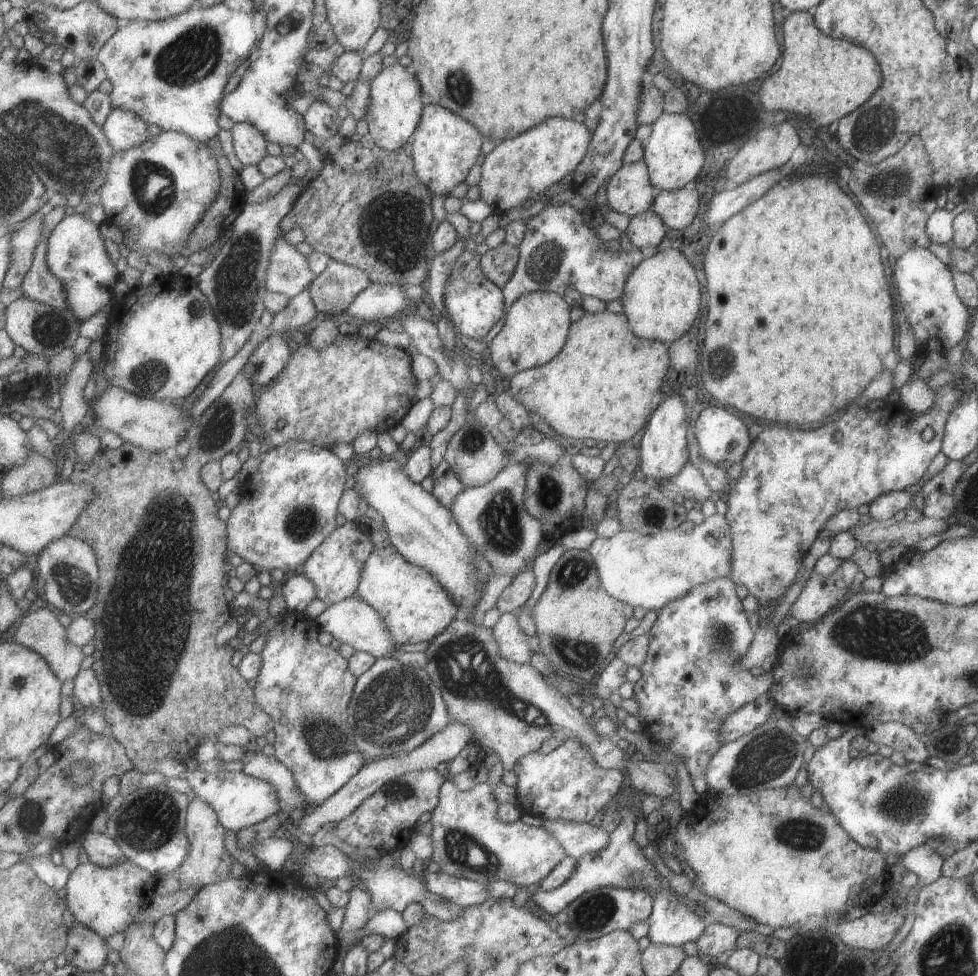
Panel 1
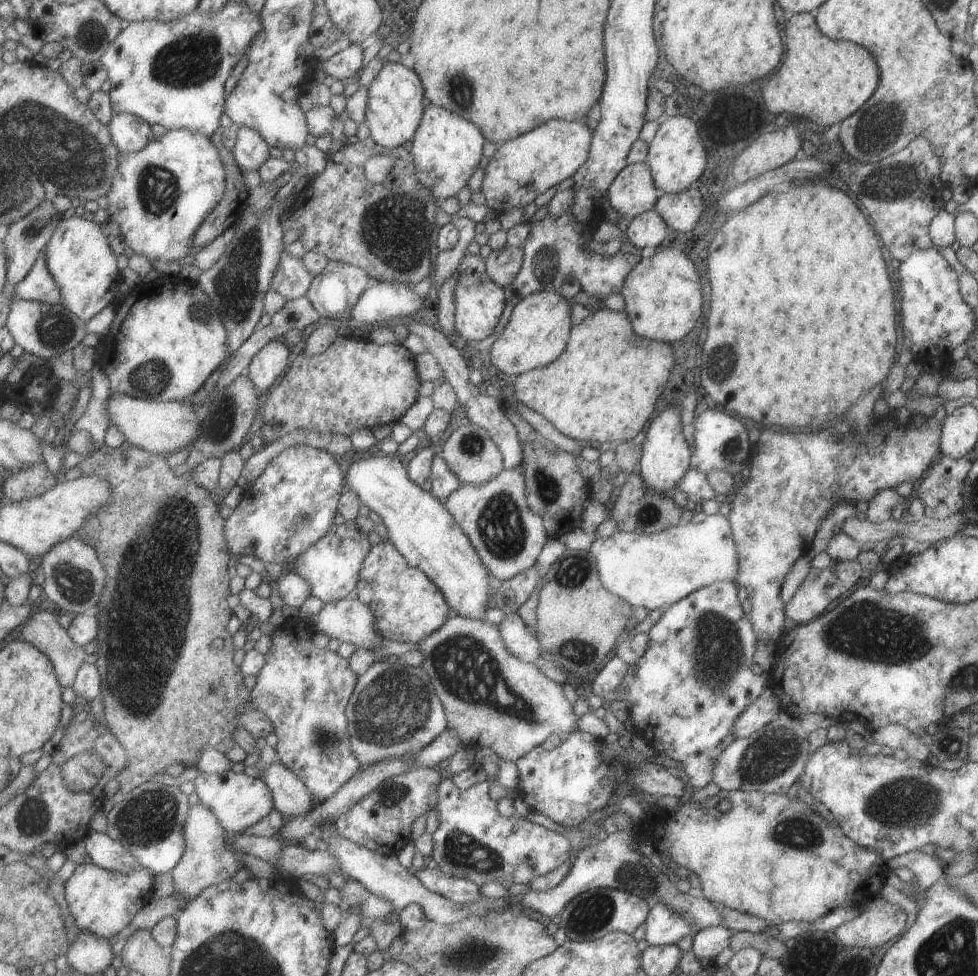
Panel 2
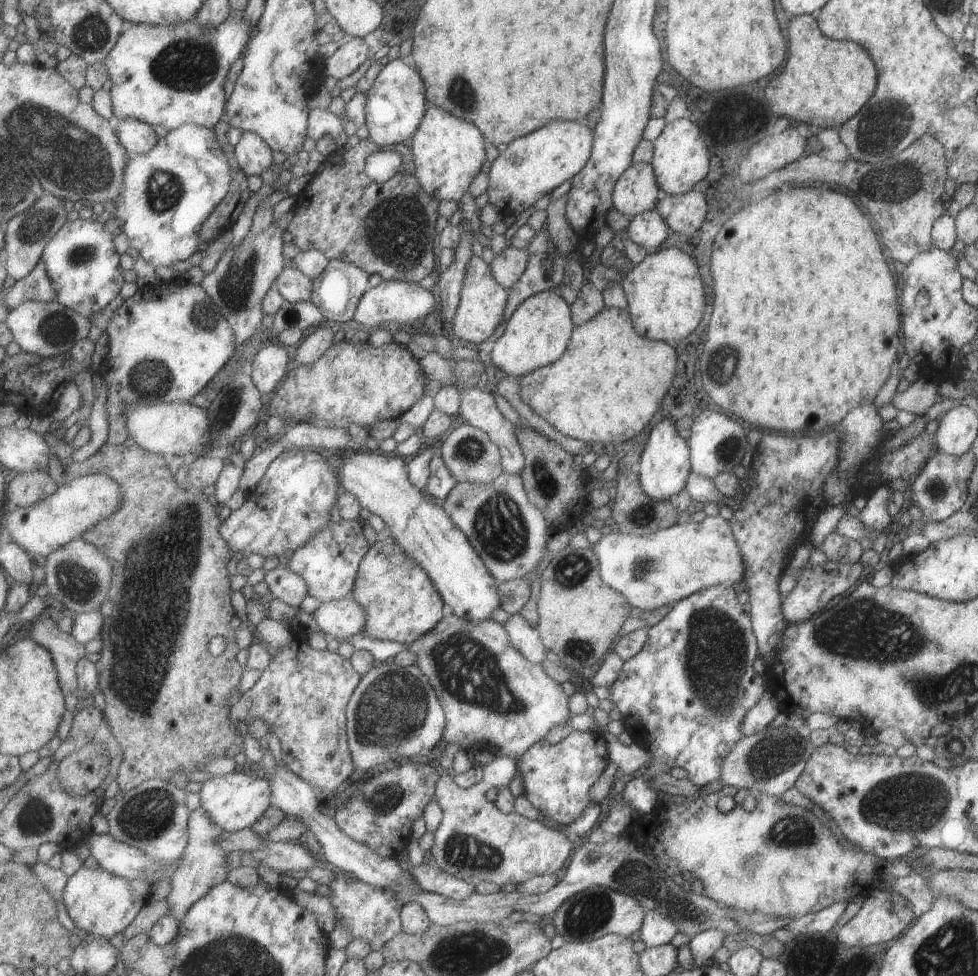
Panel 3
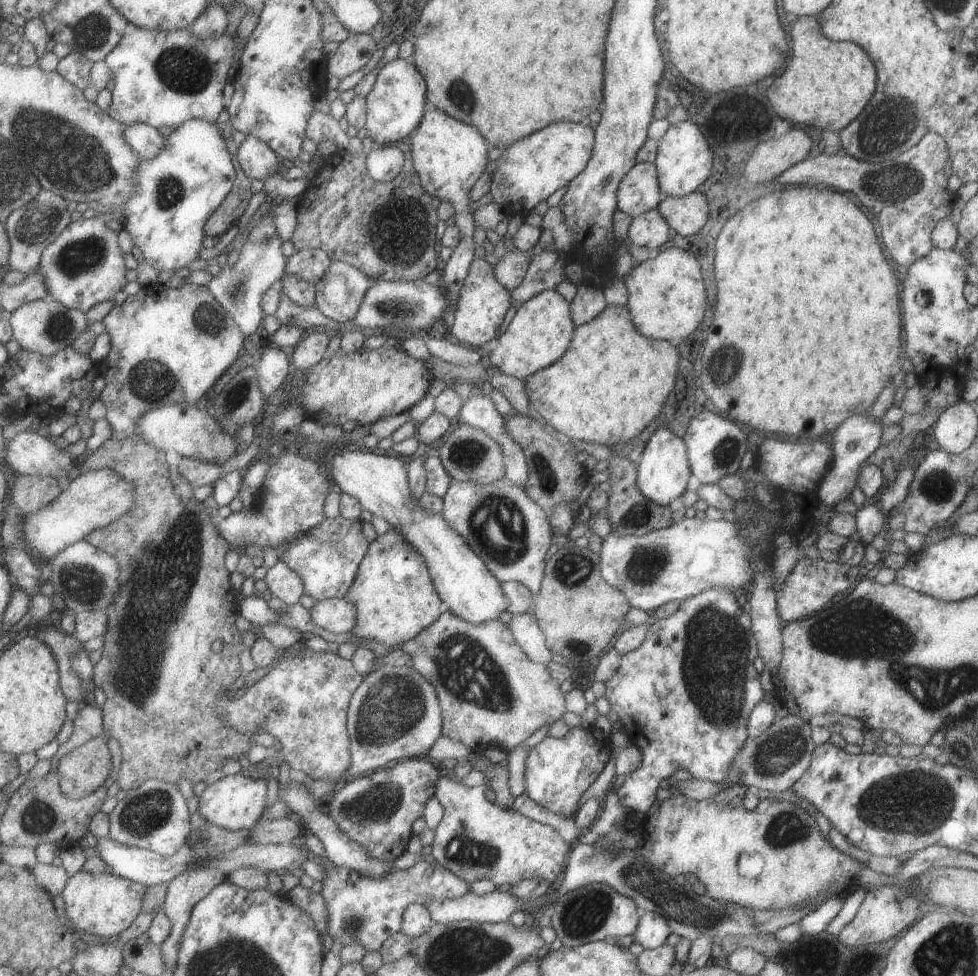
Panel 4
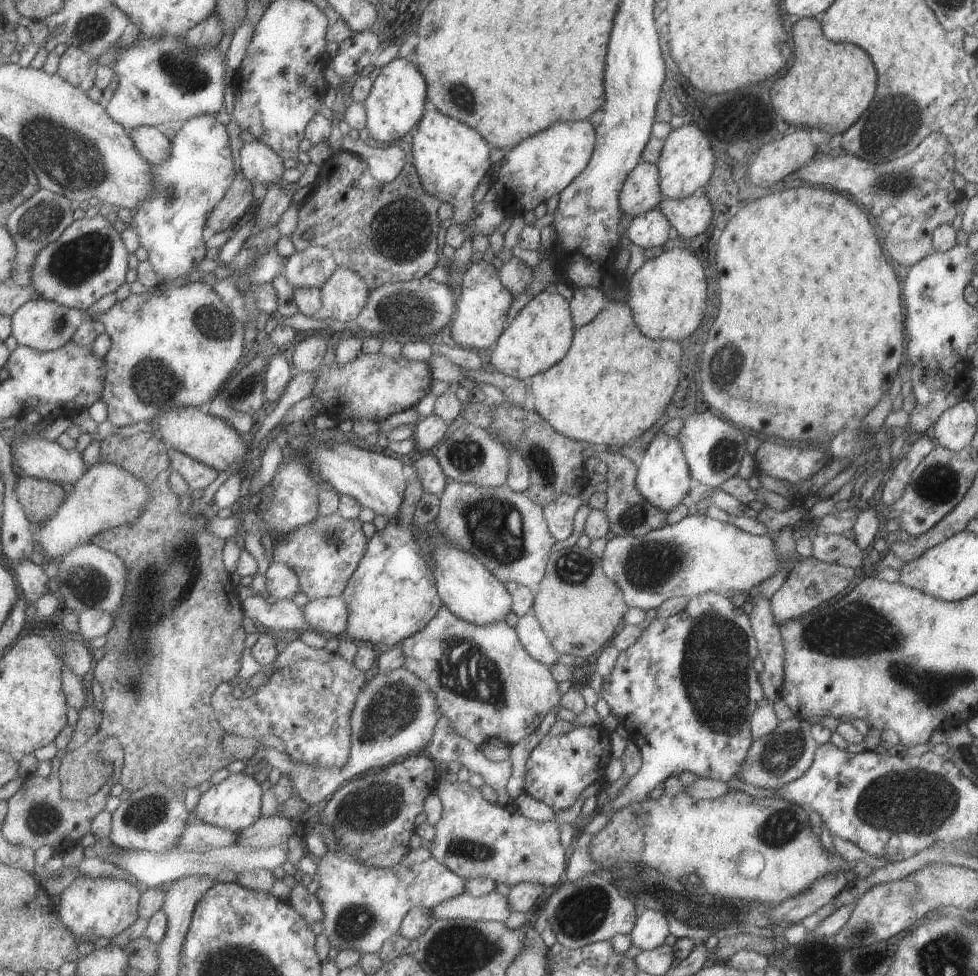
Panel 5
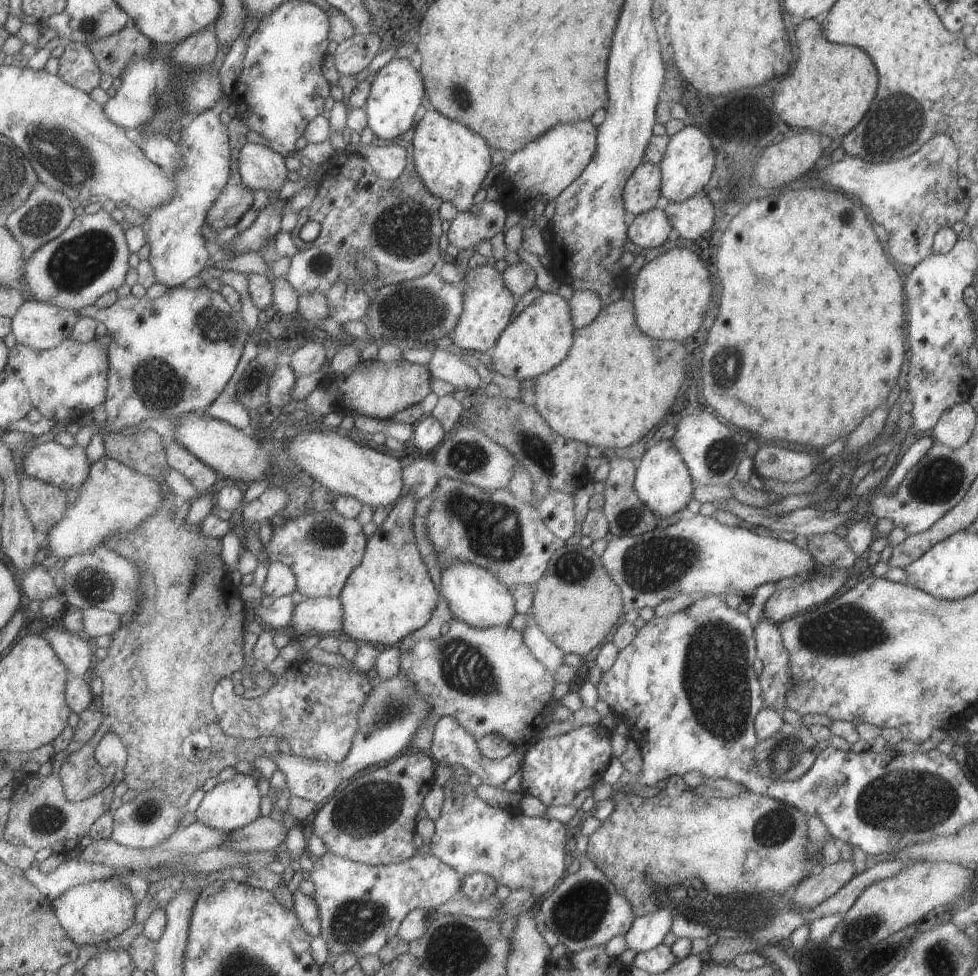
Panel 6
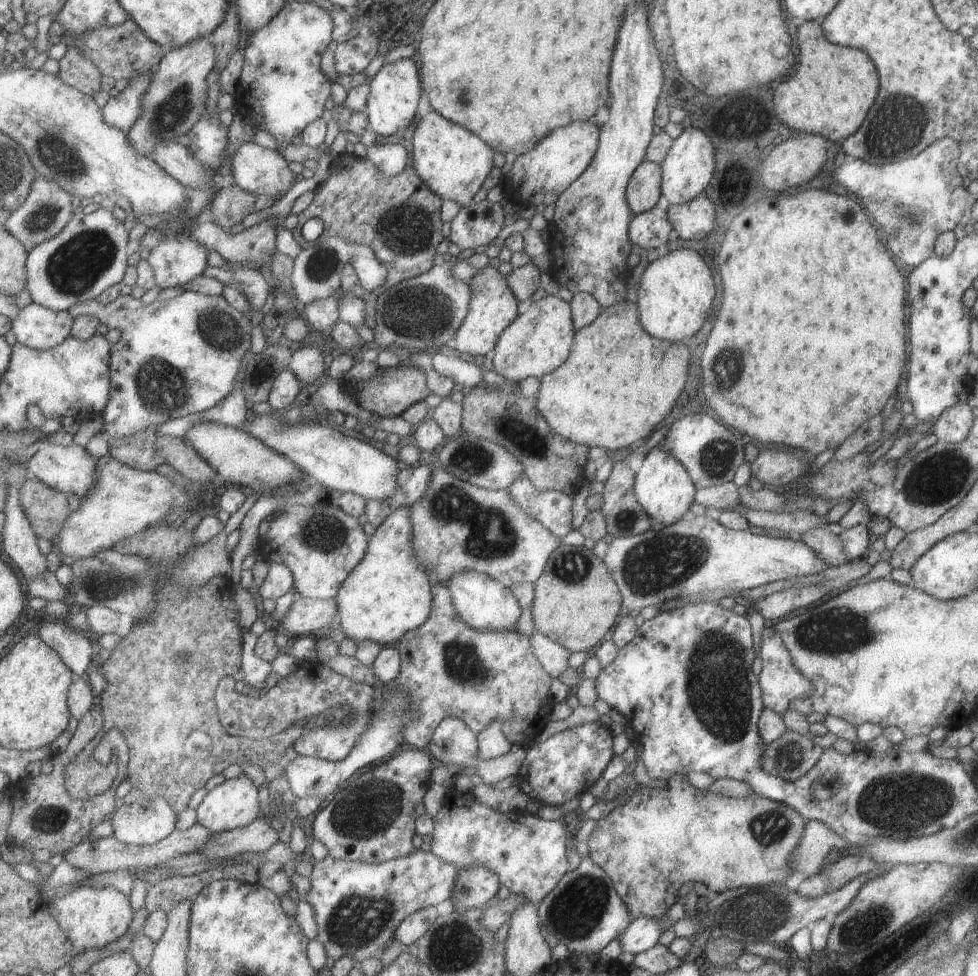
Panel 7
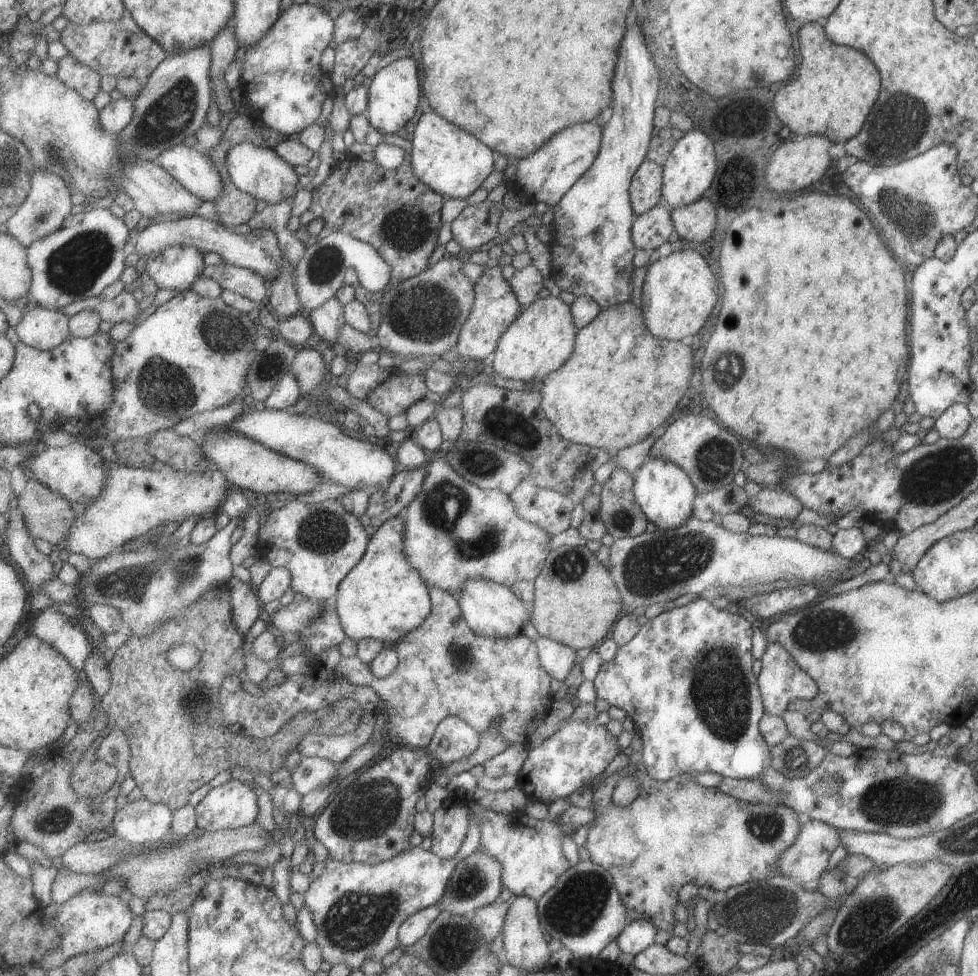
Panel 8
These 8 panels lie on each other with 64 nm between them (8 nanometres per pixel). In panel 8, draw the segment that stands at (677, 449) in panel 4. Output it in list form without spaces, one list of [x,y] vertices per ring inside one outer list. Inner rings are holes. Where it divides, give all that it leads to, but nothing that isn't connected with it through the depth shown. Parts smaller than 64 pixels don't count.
[[[646,458],[642,465],[632,474],[632,489],[635,502],[647,518],[647,523],[654,524],[656,529],[668,530],[677,528],[687,522],[692,508],[697,501],[697,494],[687,474],[672,462],[660,458]]]

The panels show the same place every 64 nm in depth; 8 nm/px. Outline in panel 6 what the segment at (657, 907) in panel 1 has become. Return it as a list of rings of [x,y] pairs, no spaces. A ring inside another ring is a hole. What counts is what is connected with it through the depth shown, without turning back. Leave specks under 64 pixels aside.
[[[665,909],[635,917],[630,930],[624,935],[625,948],[636,954],[655,948],[670,931],[672,917],[673,912]]]

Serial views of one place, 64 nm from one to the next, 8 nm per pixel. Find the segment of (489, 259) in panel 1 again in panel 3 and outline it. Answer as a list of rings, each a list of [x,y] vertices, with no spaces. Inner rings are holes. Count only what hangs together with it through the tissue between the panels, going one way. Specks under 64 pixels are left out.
[[[515,246],[506,247],[491,262],[492,272],[505,288],[513,288],[521,280],[530,263],[530,252]]]

